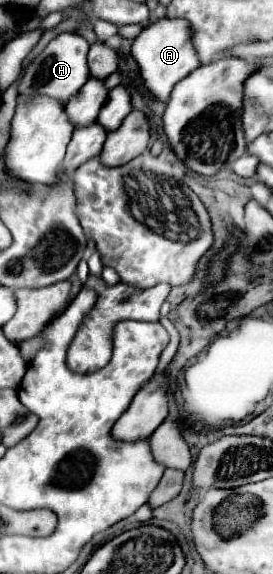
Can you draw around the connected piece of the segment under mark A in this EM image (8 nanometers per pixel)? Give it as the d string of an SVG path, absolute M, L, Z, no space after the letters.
M163 17L155 23L149 23L141 35L133 41L133 59L139 63L141 77L145 81L145 87L159 99L167 101L173 87L185 79L193 69L201 65L197 51L191 43L191 25L187 19L171 19Z

